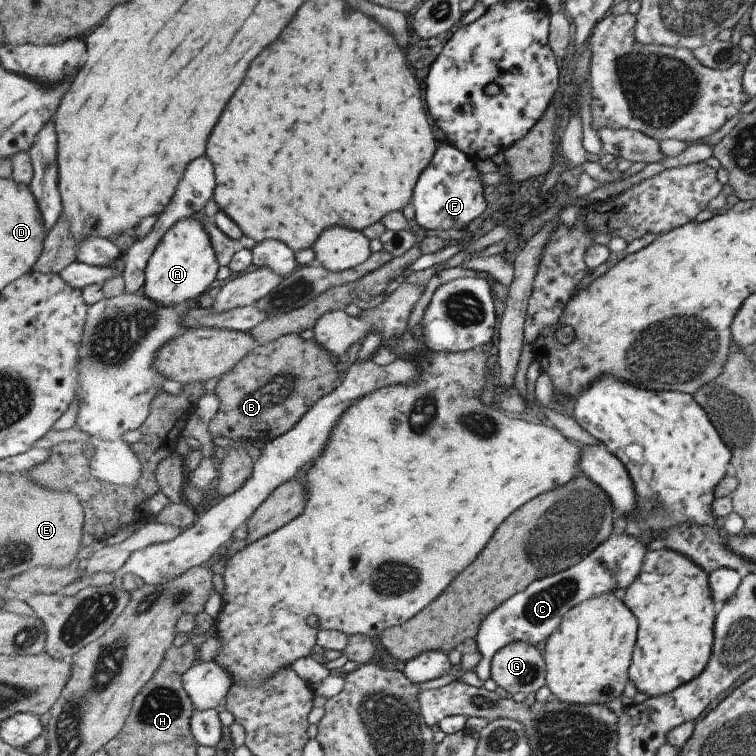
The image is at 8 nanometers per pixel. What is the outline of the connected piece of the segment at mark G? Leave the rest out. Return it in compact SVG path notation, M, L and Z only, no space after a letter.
M513 642L501 648L492 660L492 680L509 694L524 693L528 697L545 687L548 664L533 644Z

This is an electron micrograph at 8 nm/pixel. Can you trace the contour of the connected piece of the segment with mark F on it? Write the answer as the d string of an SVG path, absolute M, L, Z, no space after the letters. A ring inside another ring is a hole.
M449 142L440 143L432 163L424 170L413 194L416 222L425 230L461 230L472 226L475 218L488 211L489 205L483 196L481 173L462 150Z

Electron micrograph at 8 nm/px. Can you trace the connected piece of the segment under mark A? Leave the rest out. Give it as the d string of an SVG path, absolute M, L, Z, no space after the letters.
M184 218L157 245L146 268L143 293L167 308L194 304L201 294L217 284L219 267L207 226L199 218Z

